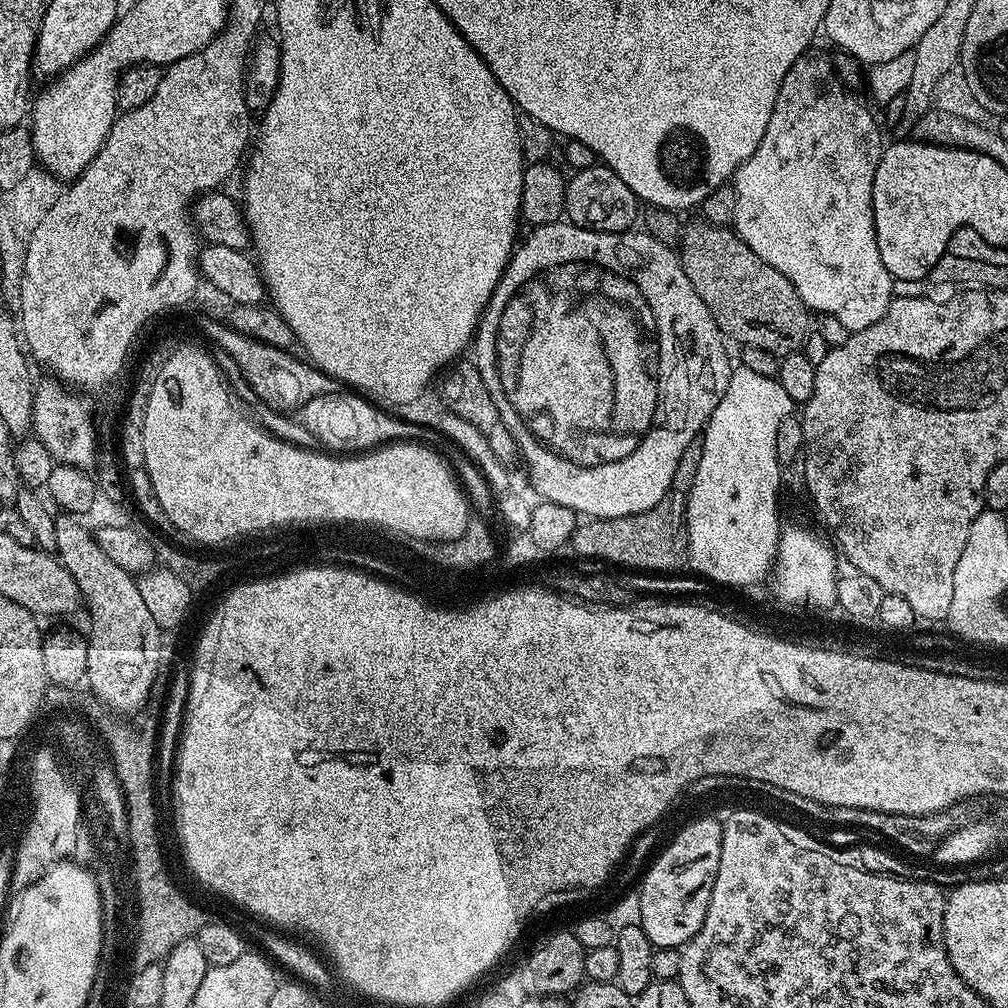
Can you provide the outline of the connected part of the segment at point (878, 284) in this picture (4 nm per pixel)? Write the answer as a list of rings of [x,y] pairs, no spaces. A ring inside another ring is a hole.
[[[816,51],[805,52],[798,58],[798,62],[794,62],[794,66],[790,66],[790,70],[786,70],[786,78],[782,78],[782,86],[774,102],[774,114],[770,114],[770,123],[766,125],[766,134],[762,134],[762,142],[758,142],[758,150],[754,150],[754,154],[750,154],[746,162],[742,162],[742,166],[730,181],[734,190],[734,231],[742,238],[742,242],[746,242],[746,246],[750,246],[750,250],[754,250],[754,254],[758,254],[758,258],[762,258],[762,262],[766,262],[766,266],[774,266],[774,270],[778,270],[778,274],[782,274],[782,278],[786,278],[790,286],[798,290],[798,298],[802,298],[809,310],[822,316],[838,318],[838,322],[842,322],[842,326],[846,326],[849,333],[853,333],[866,330],[866,326],[874,326],[874,322],[878,322],[878,318],[886,314],[894,299],[893,278],[886,266],[882,266],[882,254],[878,254],[872,205],[874,170],[878,170],[878,162],[886,144],[885,141],[880,141],[880,128],[876,125],[871,110],[860,104],[859,98],[850,93],[853,91],[836,75],[830,56],[828,60],[826,53]]]

